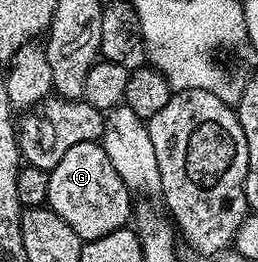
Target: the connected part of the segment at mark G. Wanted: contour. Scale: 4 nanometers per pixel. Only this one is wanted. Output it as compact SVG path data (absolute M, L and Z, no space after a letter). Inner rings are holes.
M95 141L75 143L75 147L70 147L67 155L63 155L63 159L59 159L59 163L55 163L55 167L48 170L48 175L48 208L53 209L55 215L59 215L59 219L63 219L63 223L67 223L67 227L71 227L71 231L75 231L75 235L81 237L82 242L94 241L103 235L111 235L111 231L124 229L130 224L135 213L131 190L120 178L119 172L115 171L115 166L101 143Z

